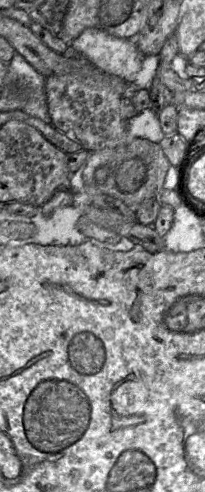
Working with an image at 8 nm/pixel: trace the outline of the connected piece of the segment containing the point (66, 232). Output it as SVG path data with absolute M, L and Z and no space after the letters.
M75 192L70 206L62 207L50 215L42 215L40 212L34 216L31 221L35 225L35 233L27 241L40 245L80 245L88 240L77 228L77 221L81 215L84 215L86 208L90 205L89 196L86 192Z

